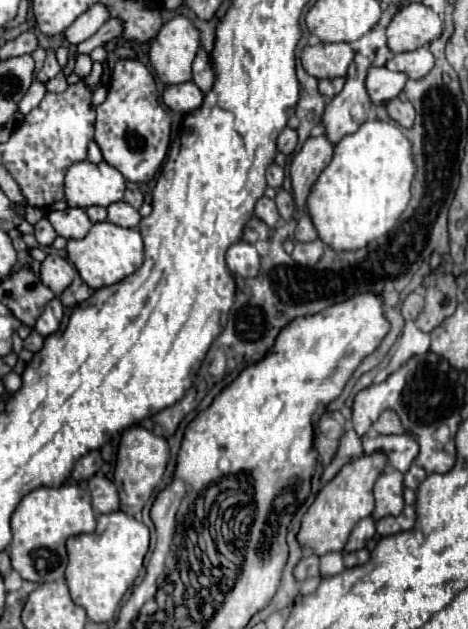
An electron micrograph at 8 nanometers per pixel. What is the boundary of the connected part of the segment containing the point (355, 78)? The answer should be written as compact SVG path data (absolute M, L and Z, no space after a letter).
M355 53L345 85L339 95L335 95L323 113L323 125L325 125L325 135L329 137L331 143L339 143L345 135L355 133L359 125L363 125L371 113L371 99L365 89L365 77L367 69L373 65L375 53L371 55L361 55Z

